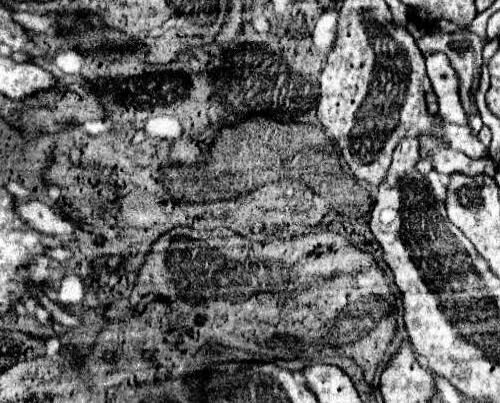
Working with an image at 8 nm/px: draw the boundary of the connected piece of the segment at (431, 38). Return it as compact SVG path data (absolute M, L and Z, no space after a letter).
M427 33L423 35L419 41L417 41L417 47L419 49L437 49L437 51L443 51L449 59L451 59L451 65L455 67L457 75L459 75L459 95L461 95L461 103L463 103L463 109L469 117L469 125L473 129L473 133L479 133L483 121L479 117L479 111L477 111L477 105L475 105L475 93L479 89L479 77L481 77L481 49L483 49L483 41L477 37L477 35L441 35L441 33Z

